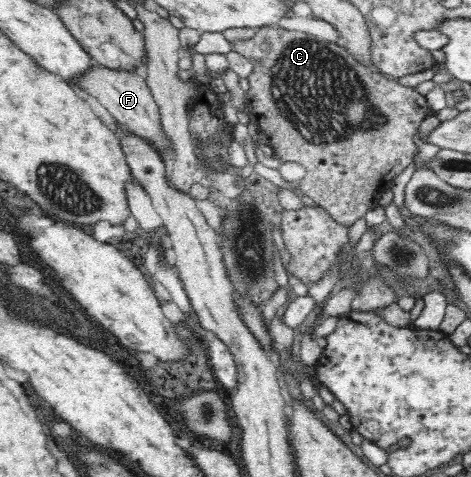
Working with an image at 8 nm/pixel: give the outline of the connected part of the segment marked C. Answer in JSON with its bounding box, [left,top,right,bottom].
[233,26,434,227]

